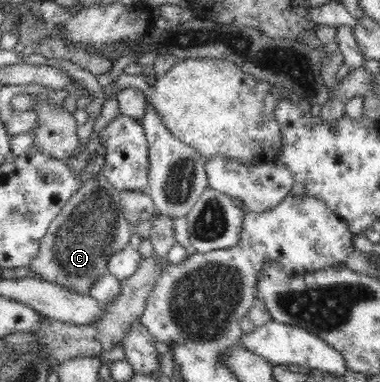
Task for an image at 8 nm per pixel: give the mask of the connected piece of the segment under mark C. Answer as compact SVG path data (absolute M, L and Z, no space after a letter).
M104 174L85 180L80 188L69 198L66 206L59 212L59 215L50 223L49 229L41 239L39 252L32 260L29 268L37 274L36 278L50 283L59 283L61 287L71 289L77 293L87 295L93 283L110 274L108 269L111 255L117 251L129 247L131 239L130 221L122 214L120 204L120 191L117 191Z

